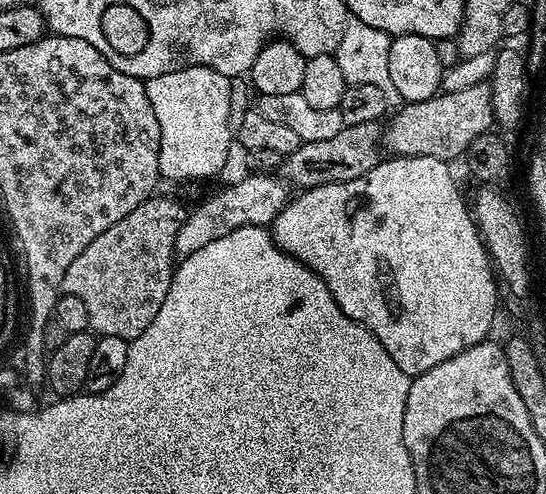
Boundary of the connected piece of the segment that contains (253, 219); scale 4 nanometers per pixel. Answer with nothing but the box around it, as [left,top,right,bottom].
[175,174,289,258]

